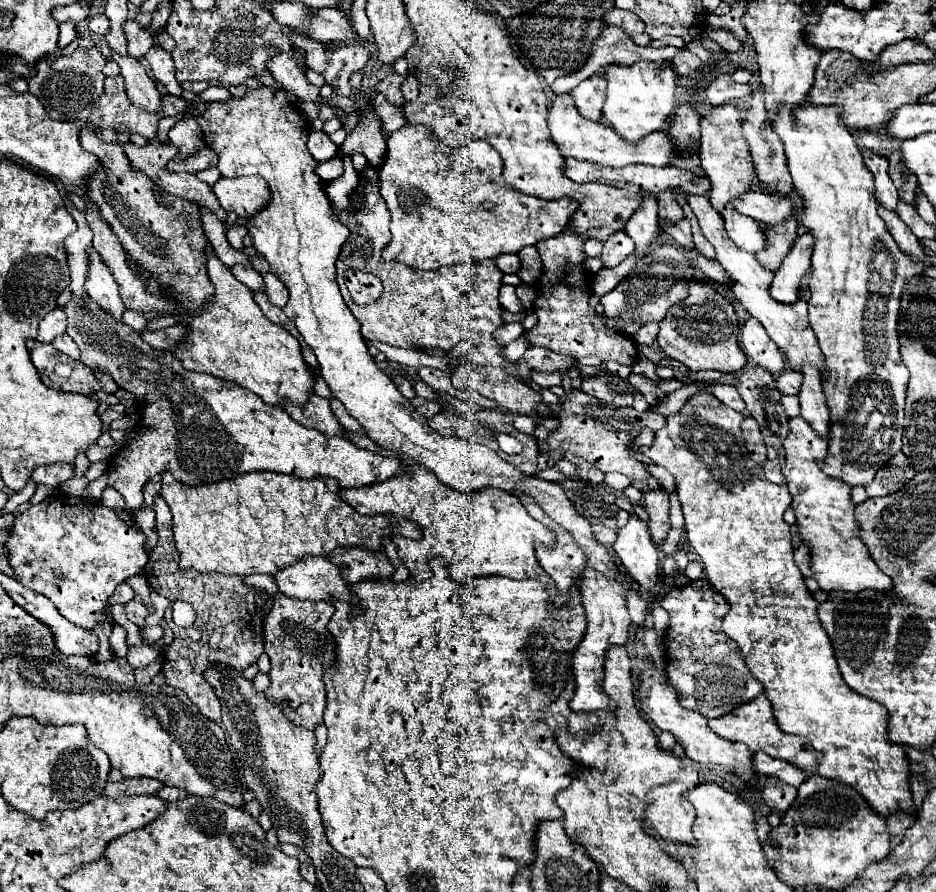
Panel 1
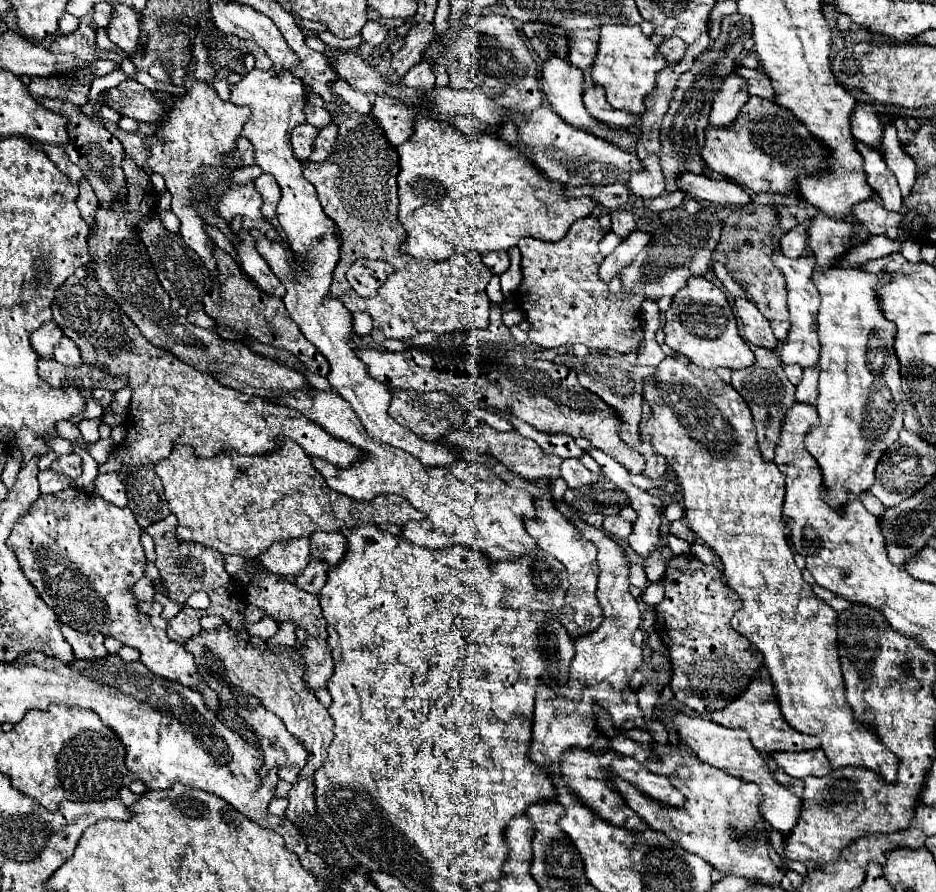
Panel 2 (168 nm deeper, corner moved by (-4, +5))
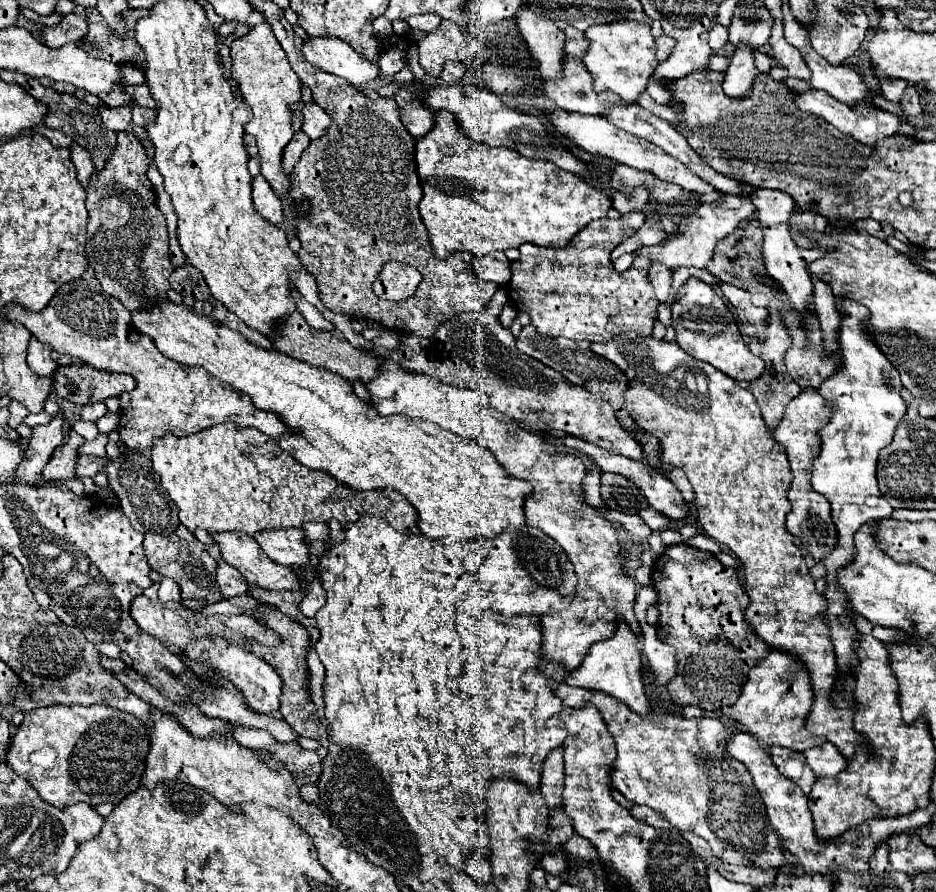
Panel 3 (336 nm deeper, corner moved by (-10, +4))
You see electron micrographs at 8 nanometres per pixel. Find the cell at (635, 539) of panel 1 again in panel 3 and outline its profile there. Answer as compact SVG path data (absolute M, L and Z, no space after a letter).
M565 436L565 438L561 438L561 442L563 442L567 448L571 448L571 450L579 450L579 452L587 454L591 460L595 460L595 464L597 464L603 472L617 472L617 474L633 480L633 482L643 490L643 494L647 496L649 506L655 508L655 510L659 510L659 512L663 512L669 520L682 520L690 514L690 505L683 500L681 492L673 486L673 482L663 476L661 470L657 470L657 468L653 468L653 466L649 466L649 464L645 464L645 462L639 462L639 460L631 460L631 458L619 456L619 454L611 454L611 452L607 452L607 450L603 450L603 448L591 444L591 442L585 442L585 440L581 440L581 438L575 438L575 436Z

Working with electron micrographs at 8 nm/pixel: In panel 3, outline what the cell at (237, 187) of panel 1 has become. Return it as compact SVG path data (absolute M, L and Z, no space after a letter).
M261 174L253 178L253 204L255 204L255 210L265 220L269 220L275 226L283 224L283 220L285 220L283 202L279 200L279 196L273 192L269 182Z

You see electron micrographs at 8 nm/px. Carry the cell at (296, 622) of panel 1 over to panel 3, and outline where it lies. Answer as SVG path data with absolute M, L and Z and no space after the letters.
M217 532L211 534L211 538L219 546L223 560L239 568L247 582L269 590L295 590L299 586L293 570L267 558L251 536L239 532Z

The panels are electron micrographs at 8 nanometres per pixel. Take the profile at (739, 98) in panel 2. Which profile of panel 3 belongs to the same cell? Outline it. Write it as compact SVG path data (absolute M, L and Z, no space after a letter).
M747 44L735 46L735 52L731 56L729 68L725 72L725 82L723 82L723 90L731 98L743 98L751 92L753 80L759 74L753 62L753 54L755 54L755 48Z

